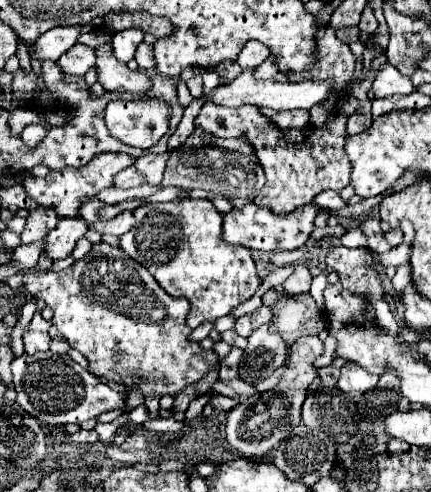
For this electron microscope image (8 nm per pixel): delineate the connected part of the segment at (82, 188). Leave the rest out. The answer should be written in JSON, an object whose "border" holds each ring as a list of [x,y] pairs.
{"border":[[[110,151],[98,153],[98,155],[94,155],[94,159],[88,165],[84,165],[80,169],[66,167],[62,171],[50,171],[46,177],[28,177],[24,181],[24,189],[32,201],[36,201],[42,207],[52,207],[58,213],[58,217],[62,217],[62,219],[64,217],[78,217],[84,197],[98,195],[102,189],[112,187],[116,173],[134,165],[134,161],[136,161],[134,157],[122,155],[122,153],[110,153]]]}

